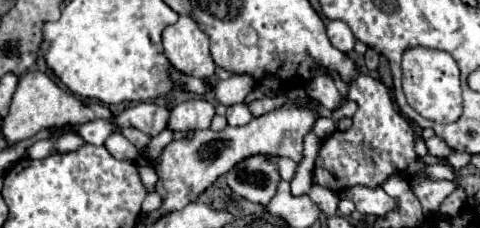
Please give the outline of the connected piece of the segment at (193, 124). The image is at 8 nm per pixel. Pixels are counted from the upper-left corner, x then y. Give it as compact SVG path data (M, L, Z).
M202 98L186 100L172 108L168 128L174 132L188 132L188 130L200 130L210 128L210 122L214 118L214 104Z

